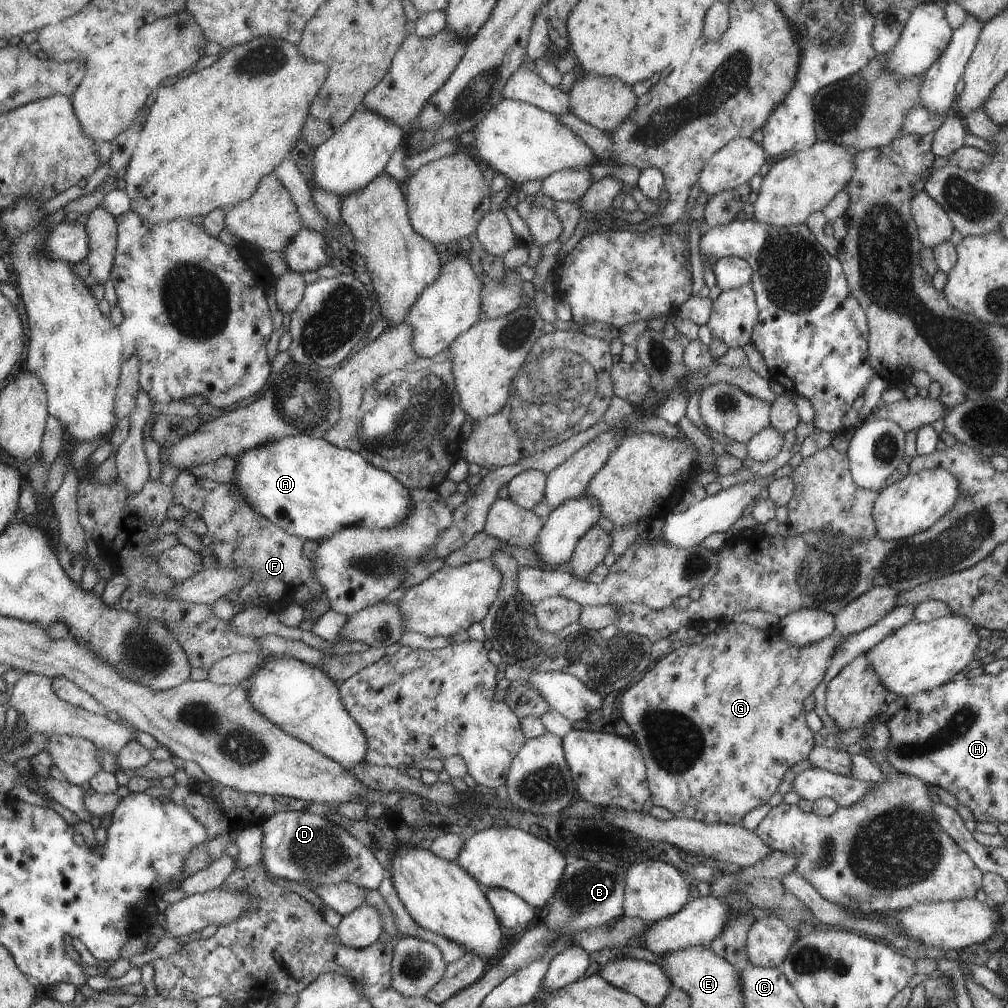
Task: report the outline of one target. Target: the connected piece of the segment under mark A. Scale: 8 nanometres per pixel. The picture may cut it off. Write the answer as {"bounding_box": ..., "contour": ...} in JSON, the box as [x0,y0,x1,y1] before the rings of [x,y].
{"bounding_box":[233,435,414,541],"contour":[[[294,435],[286,437],[276,442],[269,442],[261,447],[249,448],[245,452],[241,452],[235,458],[235,470],[233,470],[233,484],[239,488],[239,492],[243,495],[243,500],[252,506],[259,515],[270,520],[274,526],[281,527],[286,534],[294,535],[295,537],[305,540],[323,541],[335,535],[335,532],[340,532],[343,528],[349,526],[366,527],[370,530],[385,531],[401,525],[410,514],[414,503],[409,499],[409,490],[403,487],[393,475],[386,471],[375,469],[370,463],[367,463],[357,452],[349,451],[348,449],[341,449],[326,442],[323,438],[312,438],[310,435]]]}

